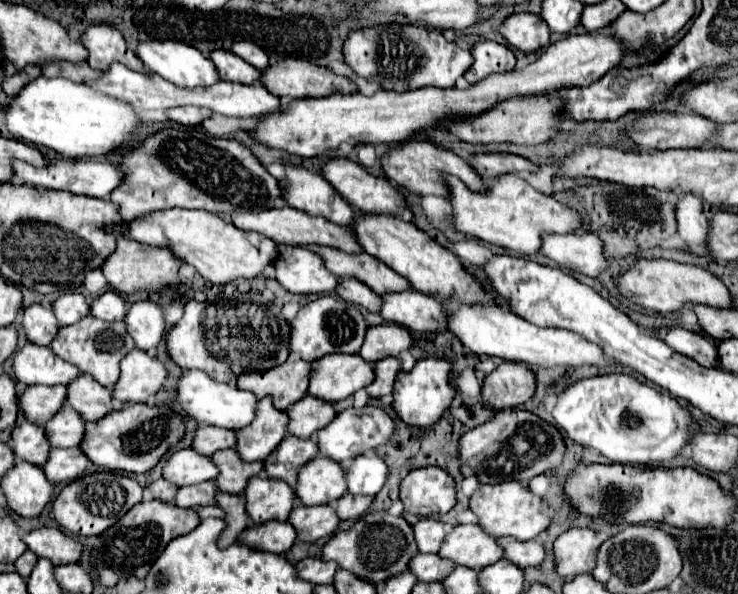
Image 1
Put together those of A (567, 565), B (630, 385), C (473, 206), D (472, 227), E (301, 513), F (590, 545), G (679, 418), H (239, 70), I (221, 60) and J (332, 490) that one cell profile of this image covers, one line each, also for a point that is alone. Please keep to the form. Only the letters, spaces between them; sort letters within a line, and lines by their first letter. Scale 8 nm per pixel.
A F
B G
C D
E
H I
J

